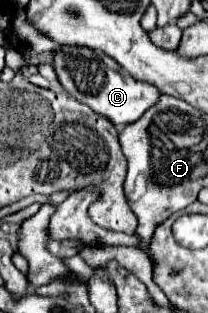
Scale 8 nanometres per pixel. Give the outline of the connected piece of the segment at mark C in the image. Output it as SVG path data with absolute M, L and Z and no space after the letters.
M86 46L58 48L54 52L52 66L58 76L58 82L72 98L90 106L94 112L106 116L116 126L126 126L130 122L136 122L160 98L160 92L154 86L146 82L138 82L130 74L118 74L110 70L102 62L102 56L96 50L90 50Z

